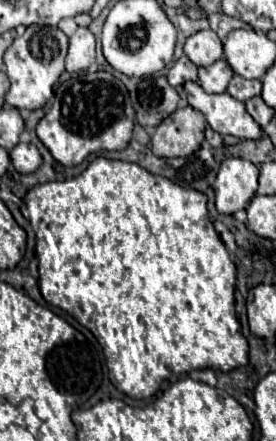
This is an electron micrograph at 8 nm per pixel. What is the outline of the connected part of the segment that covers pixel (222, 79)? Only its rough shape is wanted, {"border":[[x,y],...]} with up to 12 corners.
{"border":[[222,57],[198,69],[198,85],[206,93],[224,93],[232,67]]}

